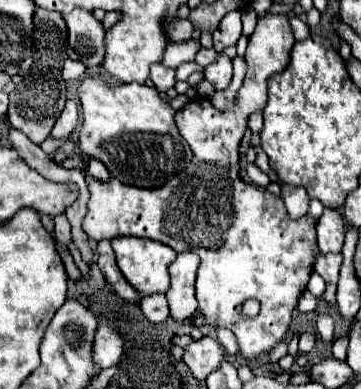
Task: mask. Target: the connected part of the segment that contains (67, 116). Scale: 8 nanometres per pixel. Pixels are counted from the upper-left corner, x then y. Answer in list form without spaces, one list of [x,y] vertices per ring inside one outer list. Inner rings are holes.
[[[67,101],[63,113],[59,115],[53,131],[51,131],[51,137],[65,137],[69,133],[73,133],[77,129],[77,123],[79,123],[79,101]]]

